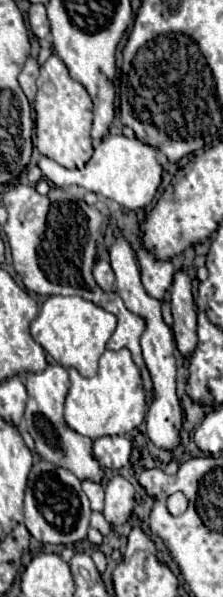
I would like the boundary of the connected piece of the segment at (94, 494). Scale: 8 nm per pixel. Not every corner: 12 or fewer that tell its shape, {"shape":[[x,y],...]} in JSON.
{"shape":[[83,482],[91,510],[103,510],[103,486]]}

